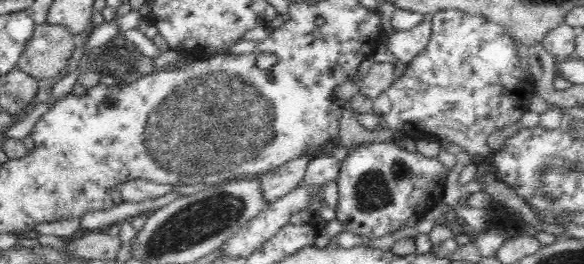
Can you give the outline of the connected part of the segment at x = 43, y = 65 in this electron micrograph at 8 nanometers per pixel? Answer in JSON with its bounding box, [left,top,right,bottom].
[17,24,78,81]

